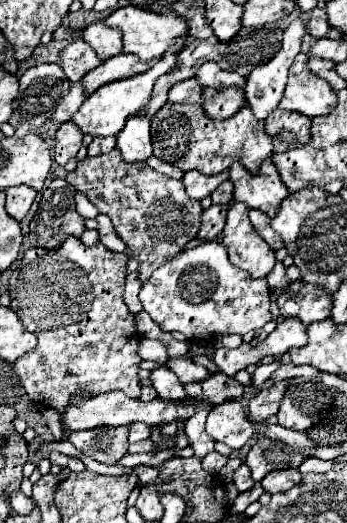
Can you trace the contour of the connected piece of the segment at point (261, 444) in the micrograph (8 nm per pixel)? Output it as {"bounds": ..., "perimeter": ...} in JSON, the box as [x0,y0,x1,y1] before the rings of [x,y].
{"bounds":[247,438,309,482],"perimeter":[[[259,438],[257,444],[249,450],[247,456],[247,466],[253,472],[253,480],[259,482],[273,470],[285,470],[285,468],[299,468],[309,454],[299,454],[293,448],[285,446],[279,440],[271,438]]]}

